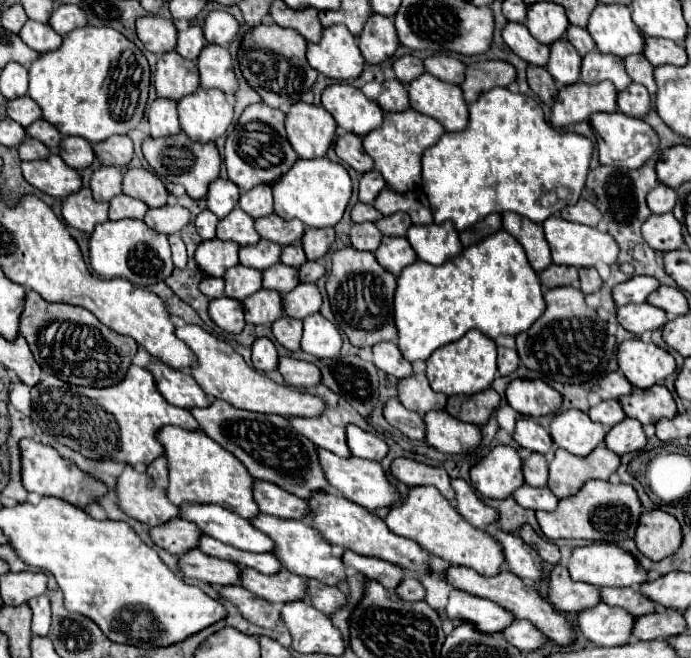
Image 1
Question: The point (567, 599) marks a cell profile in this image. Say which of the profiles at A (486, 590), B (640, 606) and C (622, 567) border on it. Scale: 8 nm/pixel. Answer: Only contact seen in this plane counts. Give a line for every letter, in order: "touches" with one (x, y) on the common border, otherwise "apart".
A: touches (553, 606)
B: touches (598, 594)
C: touches (575, 580)

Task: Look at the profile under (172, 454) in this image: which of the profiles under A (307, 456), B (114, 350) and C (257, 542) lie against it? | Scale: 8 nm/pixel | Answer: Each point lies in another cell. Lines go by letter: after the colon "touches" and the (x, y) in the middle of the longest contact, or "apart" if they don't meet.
A: touches (228, 452)
B: apart
C: touches (217, 505)

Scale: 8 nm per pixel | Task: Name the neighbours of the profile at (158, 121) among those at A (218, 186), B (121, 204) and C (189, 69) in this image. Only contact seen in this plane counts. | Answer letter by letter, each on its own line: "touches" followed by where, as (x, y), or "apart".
A: apart
B: apart
C: touches (168, 98)

